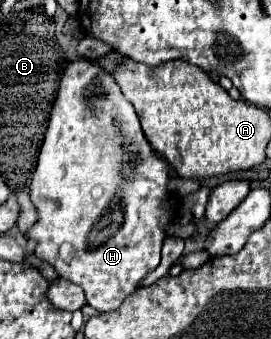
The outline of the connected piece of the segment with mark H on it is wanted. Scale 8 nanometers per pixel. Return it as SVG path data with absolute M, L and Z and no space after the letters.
M80 58L70 62L60 78L38 166L30 182L30 198L40 220L26 236L38 240L36 256L50 262L60 278L80 284L88 304L98 312L120 308L124 298L138 288L138 280L160 264L160 250L166 238L164 228L174 224L178 210L166 184L168 164L152 150L140 128L134 106L122 96L112 74L92 60Z

